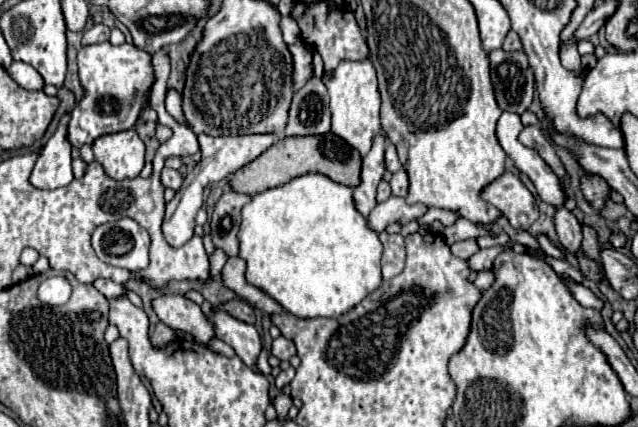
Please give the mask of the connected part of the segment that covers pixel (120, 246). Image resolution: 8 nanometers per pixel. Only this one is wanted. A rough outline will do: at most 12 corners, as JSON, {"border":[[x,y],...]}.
{"border":[[131,218],[95,228],[99,260],[149,266],[149,234]]}

